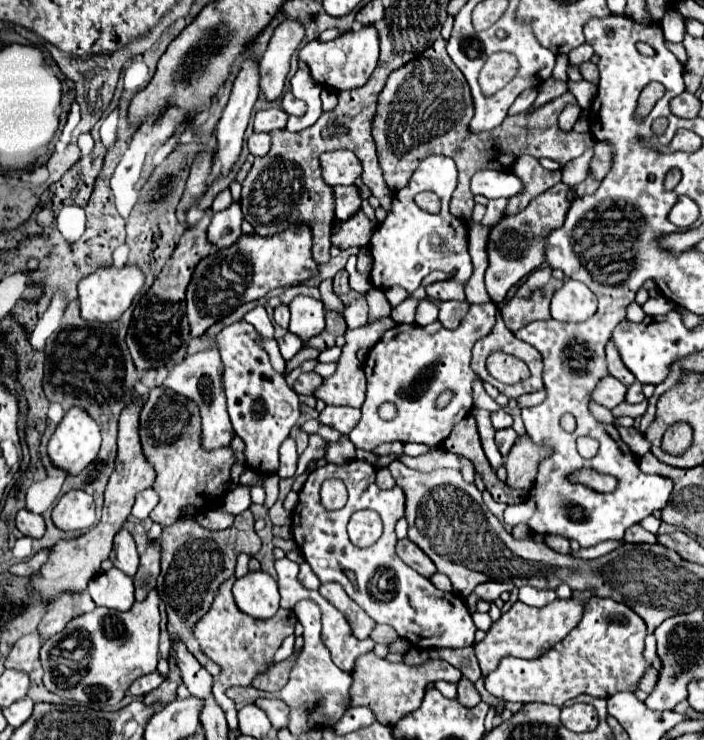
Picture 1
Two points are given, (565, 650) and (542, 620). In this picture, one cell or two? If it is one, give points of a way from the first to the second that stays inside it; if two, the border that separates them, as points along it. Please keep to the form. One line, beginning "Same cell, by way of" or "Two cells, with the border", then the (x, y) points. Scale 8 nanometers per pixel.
Two cells, with the border (521, 657), (527, 660), (534, 660), (546, 654), (557, 642), (566, 638), (571, 633), (571, 630), (579, 624), (584, 614), (584, 609)

